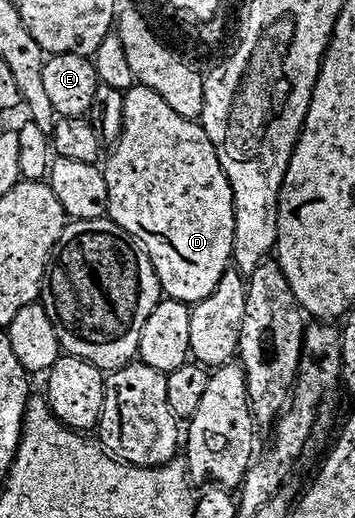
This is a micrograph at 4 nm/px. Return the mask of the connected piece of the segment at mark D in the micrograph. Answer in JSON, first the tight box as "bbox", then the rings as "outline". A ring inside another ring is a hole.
{"bbox":[102,85,234,305],"outline":[[[133,85],[124,92],[122,133],[109,151],[112,152],[109,155],[107,152],[102,163],[108,190],[107,218],[113,219],[148,254],[161,292],[167,298],[191,305],[210,297],[214,285],[222,281],[222,273],[229,270],[234,245],[230,181],[226,181],[226,173],[218,161],[218,153],[214,153],[214,145],[210,145],[210,137],[206,137],[197,120],[174,113],[154,89]]]}

